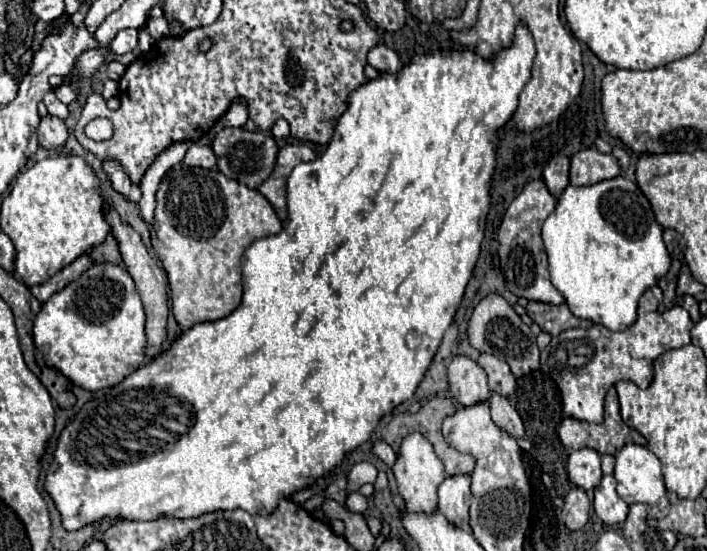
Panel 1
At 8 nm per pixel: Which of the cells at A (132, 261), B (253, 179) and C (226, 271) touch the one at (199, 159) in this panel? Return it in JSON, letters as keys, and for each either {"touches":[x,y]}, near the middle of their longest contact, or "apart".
{"A":"apart","B":{"touches":[214,155]},"C":{"touches":[197,166]}}

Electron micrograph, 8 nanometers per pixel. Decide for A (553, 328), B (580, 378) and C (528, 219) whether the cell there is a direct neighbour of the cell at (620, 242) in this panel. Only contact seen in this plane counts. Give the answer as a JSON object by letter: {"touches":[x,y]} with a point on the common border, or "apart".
{"A":{"touches":[576,315]},"B":{"touches":[632,322]},"C":{"touches":[546,253]}}

